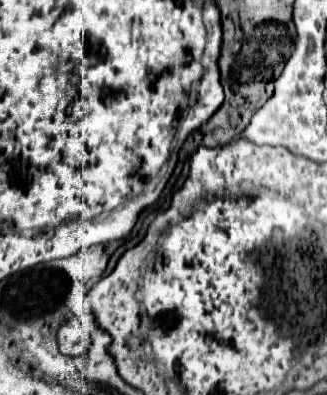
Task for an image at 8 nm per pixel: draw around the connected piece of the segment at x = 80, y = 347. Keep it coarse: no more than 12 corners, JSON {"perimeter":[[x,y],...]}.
{"perimeter":[[71,318],[59,328],[57,342],[65,356],[83,356],[91,340]]}

